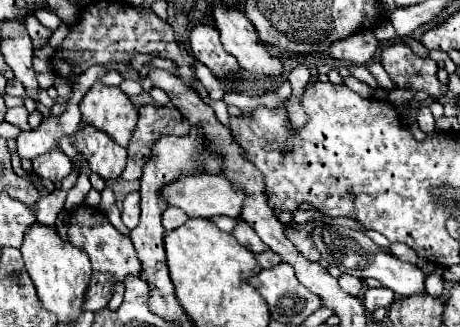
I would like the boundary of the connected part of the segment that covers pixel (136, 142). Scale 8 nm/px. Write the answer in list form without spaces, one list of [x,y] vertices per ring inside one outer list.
[[[141,105],[139,107],[139,123],[129,141],[129,157],[127,167],[123,171],[123,179],[133,181],[141,179],[145,161],[151,159],[151,149],[161,135],[187,135],[191,125],[183,119],[183,115],[171,105]]]

